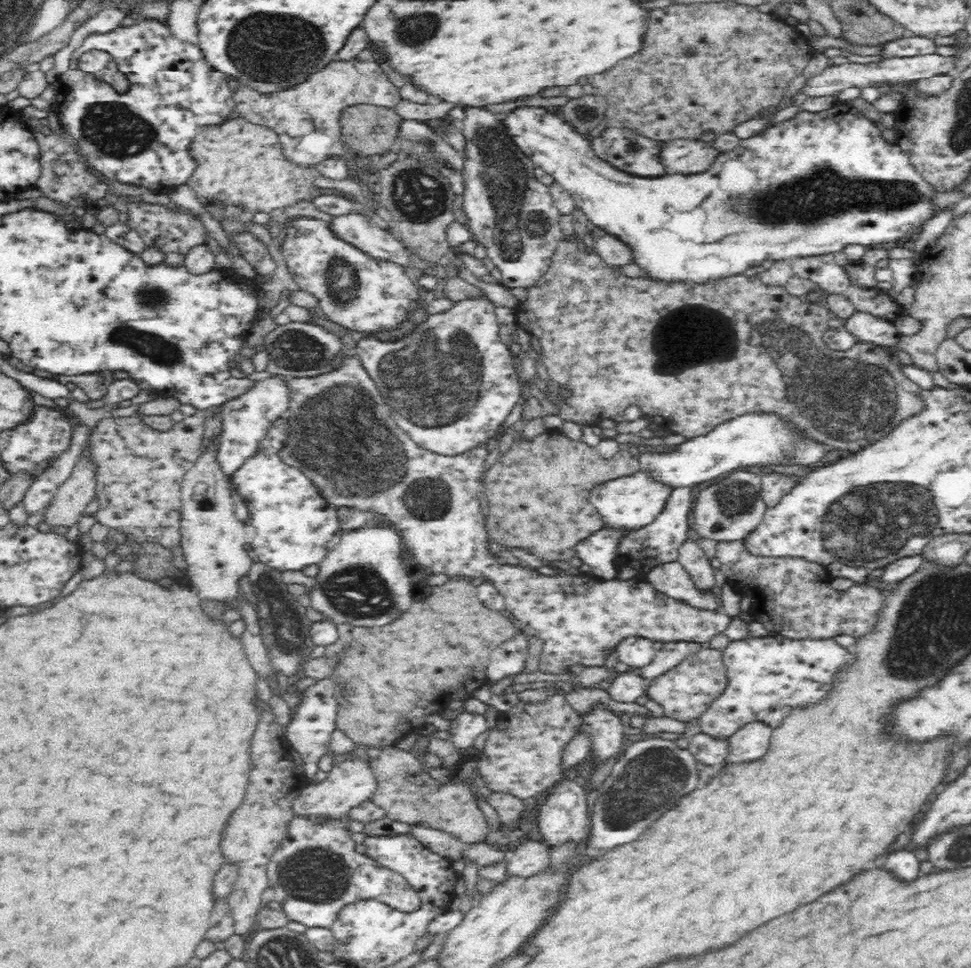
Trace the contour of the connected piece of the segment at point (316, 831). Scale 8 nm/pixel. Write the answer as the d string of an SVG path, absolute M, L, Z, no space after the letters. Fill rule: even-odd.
M295 815L289 822L280 848L267 864L267 873L275 894L273 905L279 905L292 922L330 929L344 906L364 900L378 900L404 913L420 908L420 895L400 873L356 852L350 822L350 815L324 819Z

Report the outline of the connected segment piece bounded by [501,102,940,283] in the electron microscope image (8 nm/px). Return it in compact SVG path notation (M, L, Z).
M840 104L840 109L833 107L821 112L800 111L794 117L772 125L757 135L741 140L740 146L732 150L722 152L712 163L707 171L696 174L667 173L652 180L653 177L639 177L625 173L616 168L606 159L596 155L594 143L589 136L580 134L570 125L563 116L550 114L546 108L536 108L536 106L518 106L514 108L504 120L501 120L505 134L509 140L516 145L516 148L527 156L537 168L542 168L552 178L555 183L560 184L576 202L588 219L594 225L595 232L606 232L620 237L622 241L634 250L635 262L646 276L652 279L664 281L677 281L678 279L688 279L696 283L706 283L714 279L724 279L734 275L742 275L745 270L761 265L765 260L790 260L794 258L804 258L808 256L823 256L844 251L849 245L861 245L872 247L872 244L892 244L892 242L902 242L910 239L912 234L921 230L922 225L938 214L938 206L934 204L936 190L924 180L913 168L908 156L902 152L898 144L891 144L881 135L881 130L876 124L862 114L858 114L855 107L844 110L847 104Z

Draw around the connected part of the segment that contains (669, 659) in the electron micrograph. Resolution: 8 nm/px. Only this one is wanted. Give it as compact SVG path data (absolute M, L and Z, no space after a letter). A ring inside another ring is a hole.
M668 642L664 643L662 650L658 650L652 663L638 669L631 669L638 678L652 683L659 677L666 675L670 670L692 658L701 649L696 642Z

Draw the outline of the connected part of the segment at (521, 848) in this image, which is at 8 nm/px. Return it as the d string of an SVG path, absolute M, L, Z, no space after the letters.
M528 841L517 846L514 852L507 854L508 866L507 875L528 875L536 874L546 868L551 861L550 848L545 841Z

